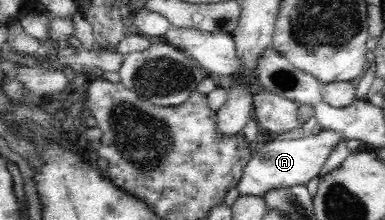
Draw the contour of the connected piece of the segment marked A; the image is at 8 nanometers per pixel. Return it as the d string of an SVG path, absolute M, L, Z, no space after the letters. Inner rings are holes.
M322 130L319 134L299 139L276 139L257 145L253 151L249 163L244 167L239 182L235 184L239 197L262 197L270 190L287 188L293 185L307 184L311 178L315 178L323 169L333 146L344 140L337 132Z

